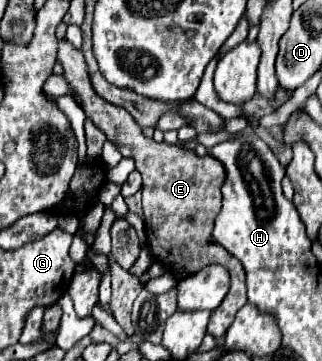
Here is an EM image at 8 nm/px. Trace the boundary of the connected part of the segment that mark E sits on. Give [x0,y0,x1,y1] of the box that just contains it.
[58,39,246,339]

